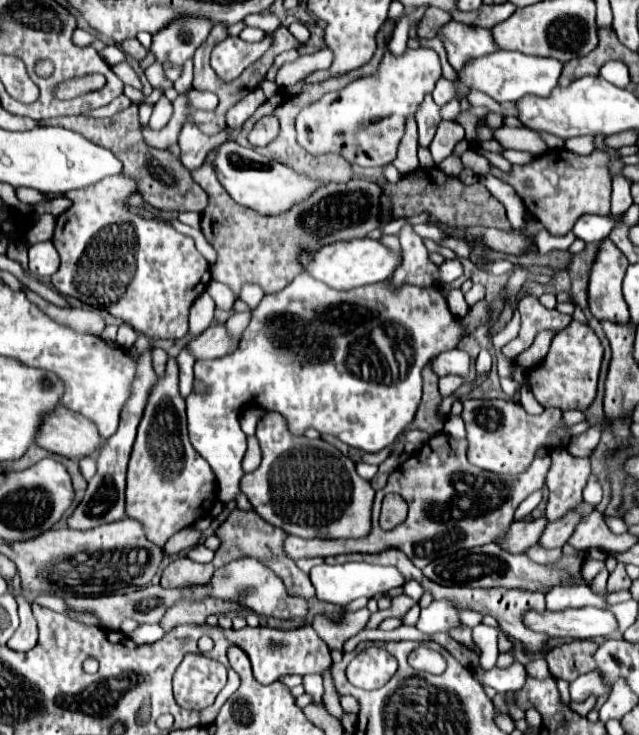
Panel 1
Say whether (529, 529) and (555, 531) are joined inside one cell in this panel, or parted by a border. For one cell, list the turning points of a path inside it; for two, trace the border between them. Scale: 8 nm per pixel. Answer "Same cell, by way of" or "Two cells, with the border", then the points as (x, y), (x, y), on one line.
Two cells, with the border (537, 544), (538, 540), (541, 538), (542, 532), (545, 530), (546, 524), (549, 524), (549, 522)

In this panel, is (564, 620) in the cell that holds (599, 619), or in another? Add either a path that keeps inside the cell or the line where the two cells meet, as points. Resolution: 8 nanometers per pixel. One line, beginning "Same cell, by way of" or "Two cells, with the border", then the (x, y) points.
Same cell, by way of (569, 616)

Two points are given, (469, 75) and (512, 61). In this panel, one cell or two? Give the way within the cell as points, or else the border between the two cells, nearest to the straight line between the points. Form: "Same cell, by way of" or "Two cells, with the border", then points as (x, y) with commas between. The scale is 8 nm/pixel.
Same cell, by way of (489, 60)

